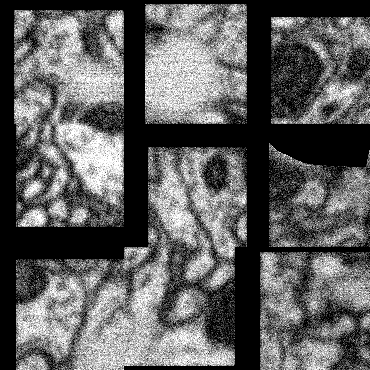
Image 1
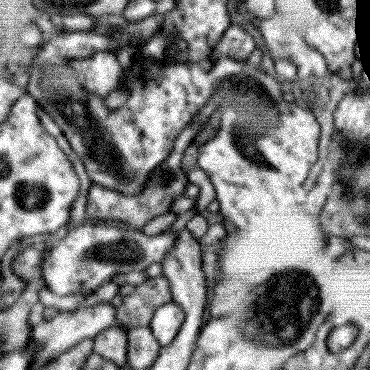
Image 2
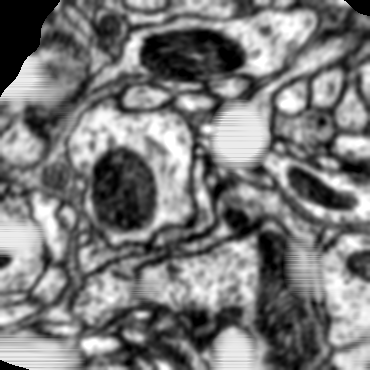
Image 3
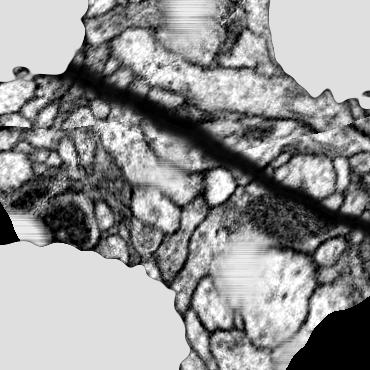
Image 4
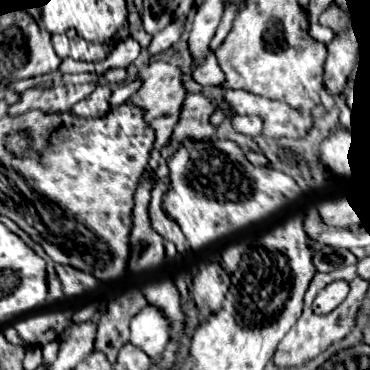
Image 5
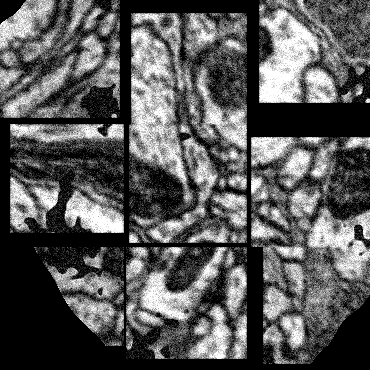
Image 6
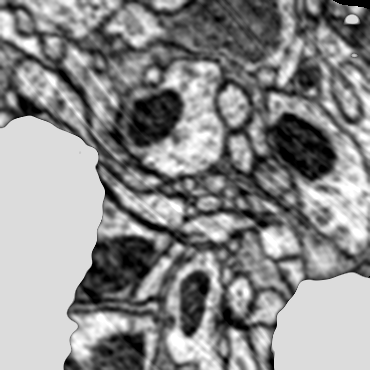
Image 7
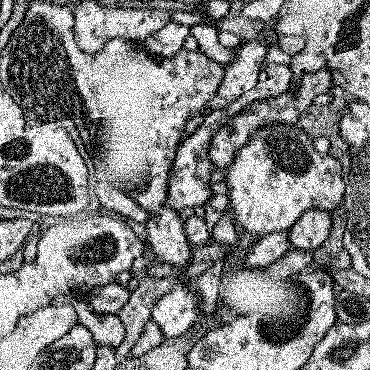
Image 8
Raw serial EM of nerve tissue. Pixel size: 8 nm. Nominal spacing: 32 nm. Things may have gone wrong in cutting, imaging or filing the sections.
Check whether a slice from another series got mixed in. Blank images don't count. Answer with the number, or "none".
4

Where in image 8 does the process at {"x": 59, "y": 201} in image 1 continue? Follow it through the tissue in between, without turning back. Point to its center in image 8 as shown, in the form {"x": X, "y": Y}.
{"x": 198, "y": 233}

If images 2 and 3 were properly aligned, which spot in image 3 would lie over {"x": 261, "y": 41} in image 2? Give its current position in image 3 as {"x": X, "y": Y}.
{"x": 74, "y": 250}

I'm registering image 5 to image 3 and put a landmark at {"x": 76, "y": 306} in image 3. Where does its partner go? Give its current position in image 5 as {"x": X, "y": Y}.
{"x": 166, "y": 68}

